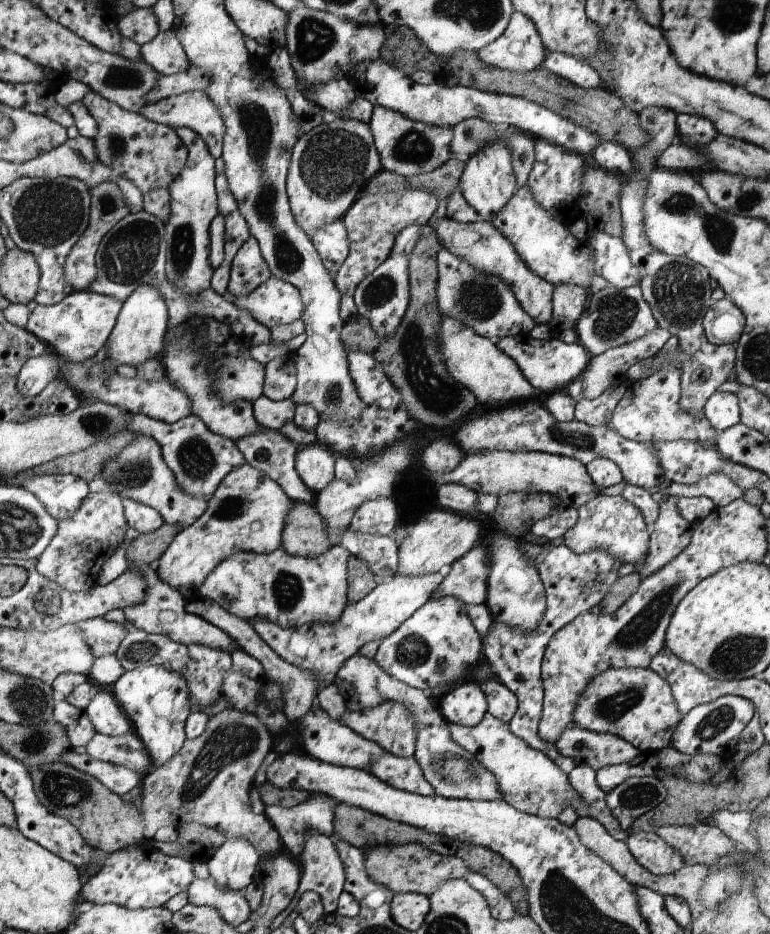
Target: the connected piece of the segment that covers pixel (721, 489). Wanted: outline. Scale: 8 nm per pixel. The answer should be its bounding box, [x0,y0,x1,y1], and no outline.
[649,472,743,507]

